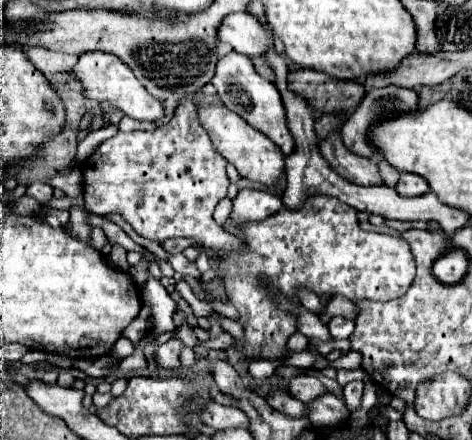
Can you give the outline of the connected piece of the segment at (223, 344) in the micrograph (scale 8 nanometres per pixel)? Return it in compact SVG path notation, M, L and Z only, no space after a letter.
M223 332L218 338L214 340L209 340L205 342L201 342L198 340L198 344L205 345L212 349L224 350L235 345L235 340L228 332Z

